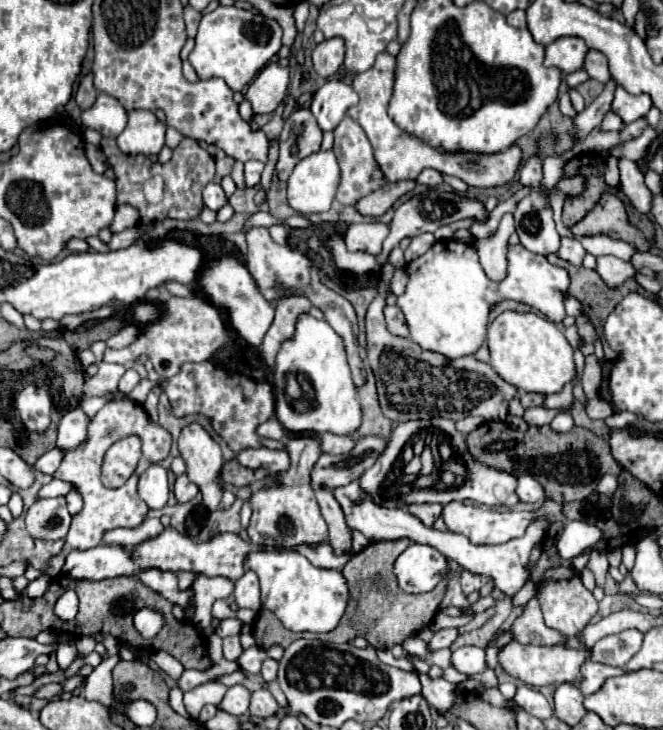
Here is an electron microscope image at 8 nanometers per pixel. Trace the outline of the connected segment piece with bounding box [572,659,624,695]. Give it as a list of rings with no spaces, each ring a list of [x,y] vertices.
[[[588,659],[588,663],[584,663],[584,667],[580,667],[580,673],[584,675],[584,679],[580,683],[572,683],[574,687],[580,687],[582,695],[592,695],[596,693],[604,679],[612,677],[612,675],[622,675],[624,669],[616,669],[616,667],[608,667],[608,665],[602,665],[602,663],[594,663]]]

